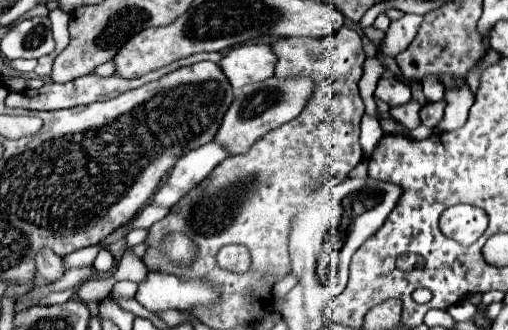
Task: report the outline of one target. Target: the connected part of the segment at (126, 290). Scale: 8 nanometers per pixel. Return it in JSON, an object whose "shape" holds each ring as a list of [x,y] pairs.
{"shape":[[[118,281],[111,291],[113,299],[133,299],[137,292],[138,284],[134,282]]]}

